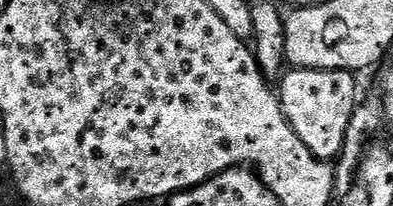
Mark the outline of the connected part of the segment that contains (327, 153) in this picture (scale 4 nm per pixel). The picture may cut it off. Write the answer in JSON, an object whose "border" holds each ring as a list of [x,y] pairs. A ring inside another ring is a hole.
{"border":[[[296,67],[290,68],[280,78],[279,100],[283,115],[291,123],[295,135],[307,143],[307,151],[311,151],[311,155],[327,162],[340,158],[341,148],[347,139],[347,127],[359,104],[357,80],[354,74],[344,69]]]}

